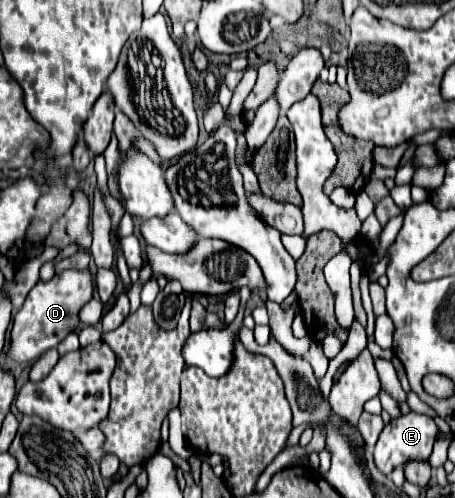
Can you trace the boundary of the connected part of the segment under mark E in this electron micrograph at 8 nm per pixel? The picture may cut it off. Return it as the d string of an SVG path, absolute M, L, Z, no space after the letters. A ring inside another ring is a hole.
M415 412L399 416L399 418L391 420L383 428L383 432L379 436L379 442L375 444L375 454L373 454L375 466L383 474L389 476L395 466L403 466L411 458L415 458L415 460L427 460L437 438L439 438L439 428L437 428L437 424L435 424L435 420L431 416L423 416L423 414L415 414Z

